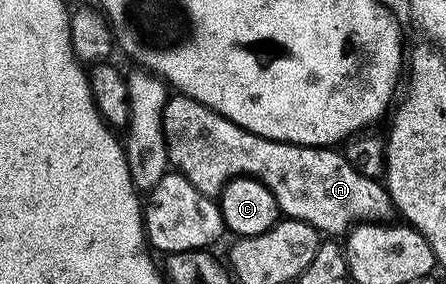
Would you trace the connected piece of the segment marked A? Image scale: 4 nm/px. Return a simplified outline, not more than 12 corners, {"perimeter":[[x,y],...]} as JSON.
{"perimeter":[[188,95],[163,110],[168,164],[197,192],[261,181],[327,237],[396,214],[342,150],[266,139]]}

